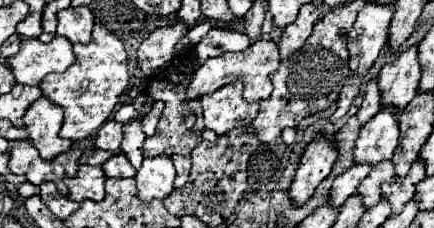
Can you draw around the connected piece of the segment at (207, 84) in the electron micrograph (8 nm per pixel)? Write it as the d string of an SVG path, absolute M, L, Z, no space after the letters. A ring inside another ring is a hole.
M258 39L254 41L246 51L240 53L222 53L220 57L208 59L202 67L198 67L194 71L192 81L188 83L188 101L204 97L208 93L214 93L216 89L232 83L232 81L242 81L244 85L244 97L246 101L262 101L268 99L272 93L272 81L270 81L270 73L274 73L278 69L280 57L278 57L278 47L274 41L268 39Z

